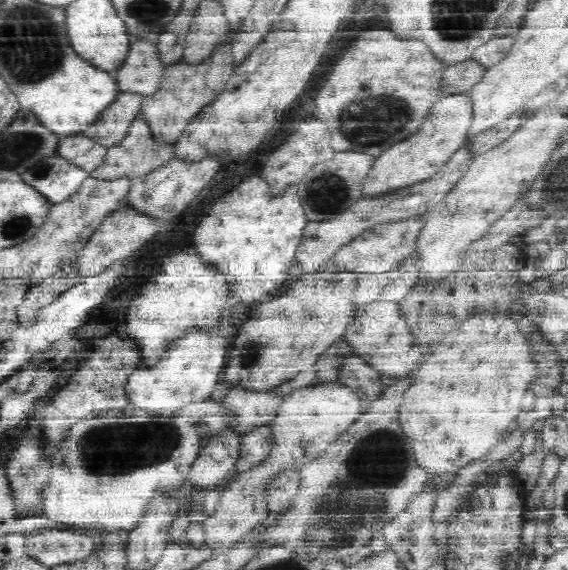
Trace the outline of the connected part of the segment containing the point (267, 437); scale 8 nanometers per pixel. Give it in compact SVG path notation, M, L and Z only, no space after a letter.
M269 427L252 430L242 438L241 457L236 465L236 473L248 473L270 458L274 448L274 432Z

